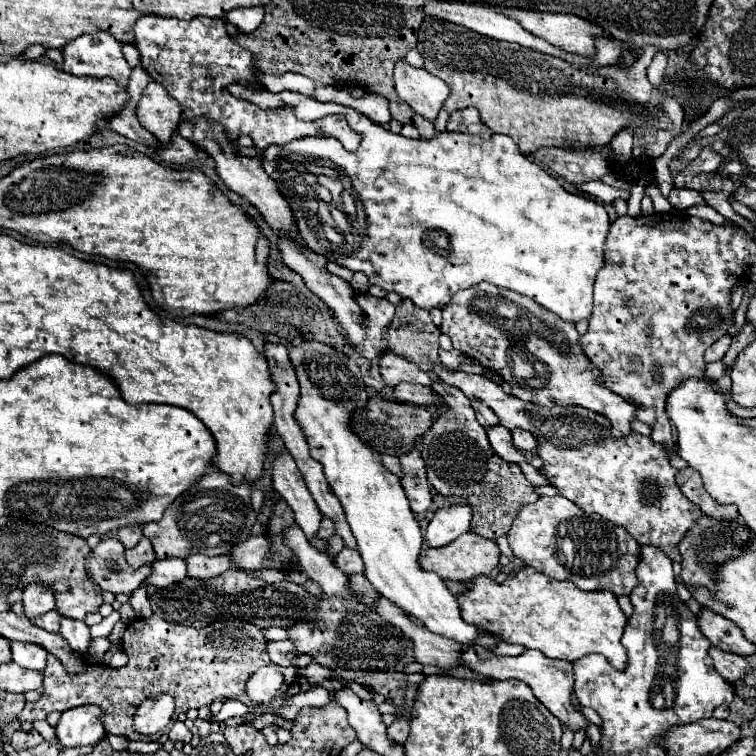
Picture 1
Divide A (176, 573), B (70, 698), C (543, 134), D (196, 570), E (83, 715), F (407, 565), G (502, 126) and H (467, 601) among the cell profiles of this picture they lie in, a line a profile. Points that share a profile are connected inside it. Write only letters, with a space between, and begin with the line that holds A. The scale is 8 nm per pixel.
A
B
C G
D
E
F
H

